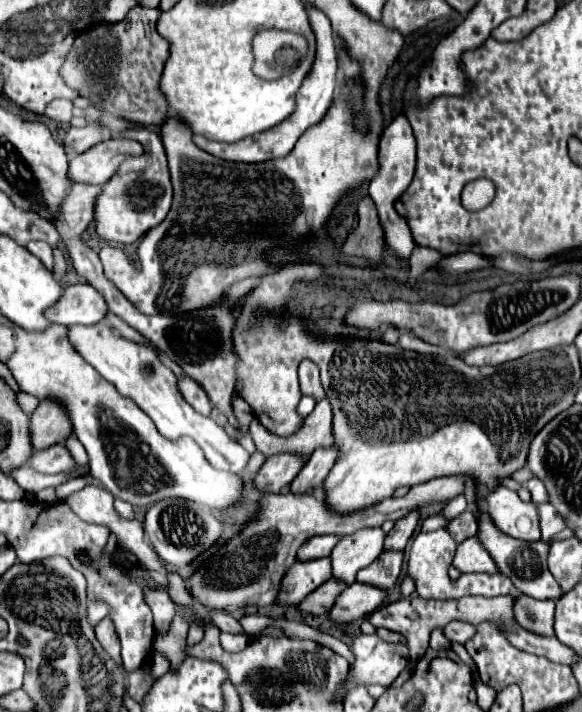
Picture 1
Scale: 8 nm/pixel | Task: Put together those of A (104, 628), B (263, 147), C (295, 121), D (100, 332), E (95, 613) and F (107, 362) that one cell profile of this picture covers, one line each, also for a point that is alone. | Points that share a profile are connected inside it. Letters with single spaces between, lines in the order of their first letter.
A
B C
D F
E

